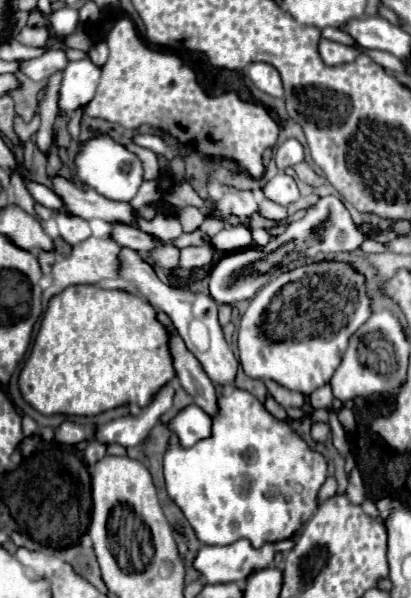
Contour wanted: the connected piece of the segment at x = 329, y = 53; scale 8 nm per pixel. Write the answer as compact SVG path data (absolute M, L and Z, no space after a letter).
M324 38L320 40L318 52L328 66L352 62L352 60L356 60L356 56L360 56L360 52L356 52L356 48L344 48L344 44L336 44L334 40L324 40Z

